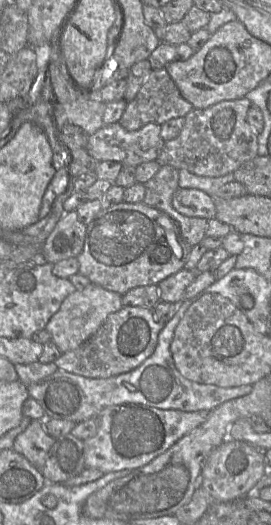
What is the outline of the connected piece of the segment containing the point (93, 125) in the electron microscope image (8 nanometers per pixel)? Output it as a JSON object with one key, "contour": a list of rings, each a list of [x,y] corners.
{"contour":[[[78,98],[72,102],[59,104],[54,102],[54,119],[57,130],[64,124],[81,127],[88,135],[95,133],[103,124],[105,104],[96,98]]]}

